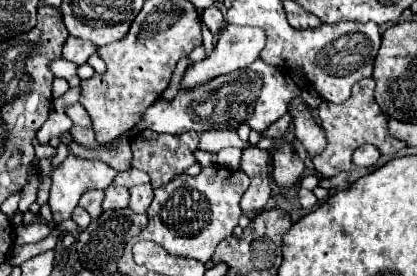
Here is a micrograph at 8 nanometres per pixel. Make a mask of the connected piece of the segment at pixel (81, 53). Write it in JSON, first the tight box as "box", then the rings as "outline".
{"box":[63,36,95,66],"outline":[[[69,36],[63,46],[63,56],[79,66],[79,64],[87,62],[87,58],[93,54],[93,50],[95,50],[95,46],[89,44],[89,40],[77,40],[75,36]]]}

